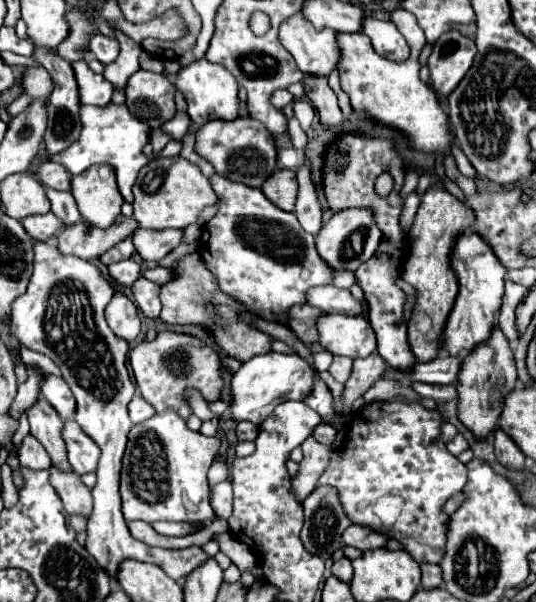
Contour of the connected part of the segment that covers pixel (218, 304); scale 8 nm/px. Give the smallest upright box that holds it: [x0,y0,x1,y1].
[161,254,273,362]

